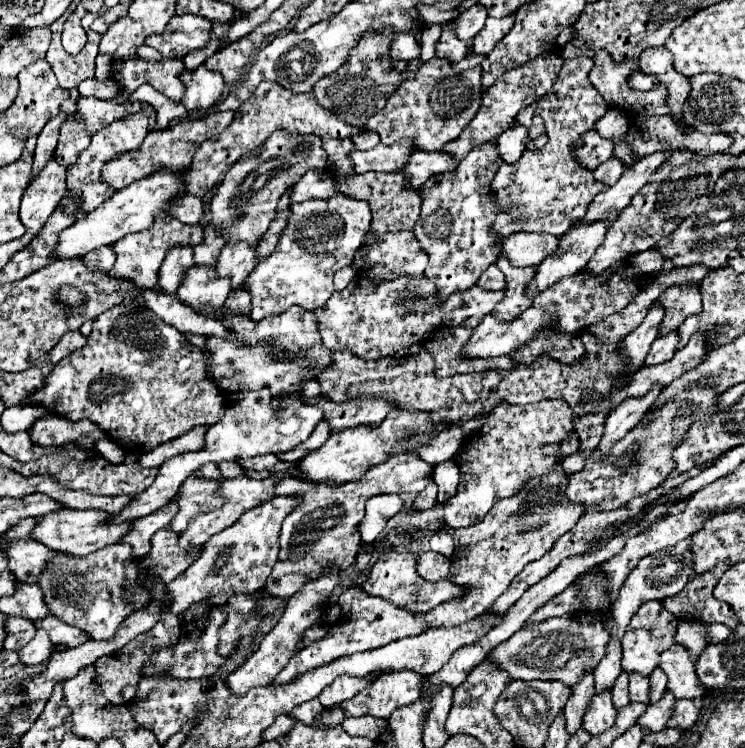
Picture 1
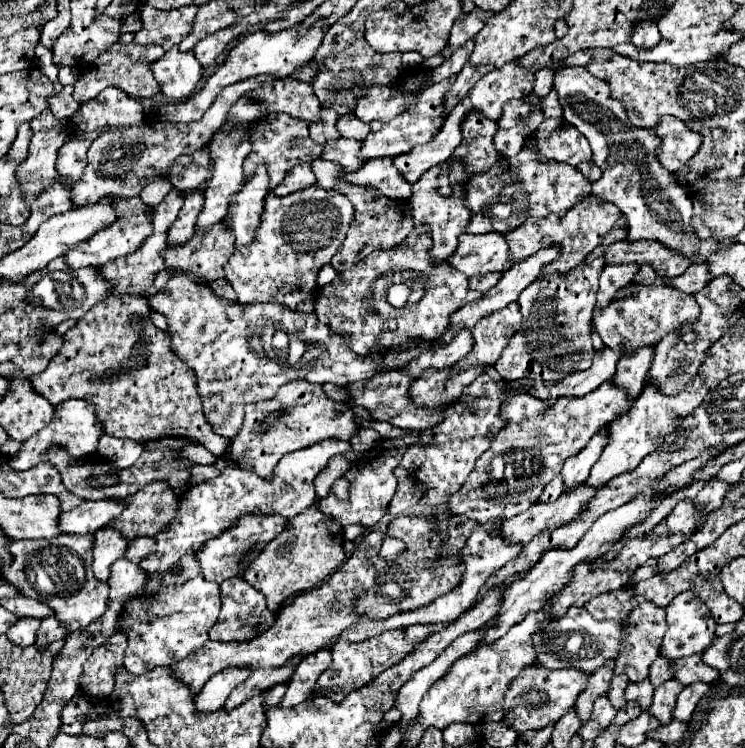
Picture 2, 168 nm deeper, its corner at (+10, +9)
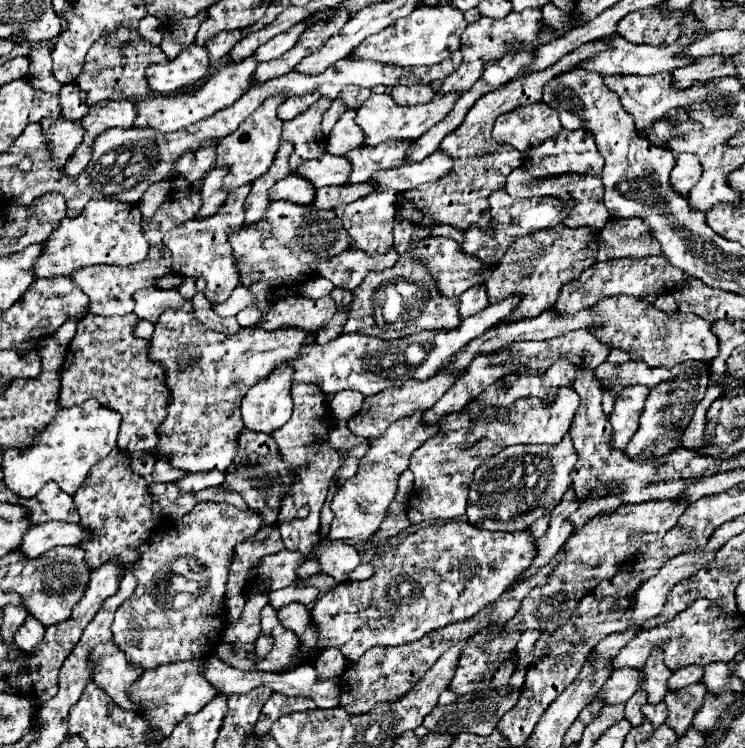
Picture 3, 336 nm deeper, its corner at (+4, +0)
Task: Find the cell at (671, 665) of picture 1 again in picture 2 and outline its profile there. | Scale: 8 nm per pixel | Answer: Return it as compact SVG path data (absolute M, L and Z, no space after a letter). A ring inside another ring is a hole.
M696 653L696 655L690 655L686 659L676 659L672 661L674 663L674 671L676 671L676 679L682 683L682 685L690 685L690 683L696 683L696 681L704 681L704 683L714 683L720 679L720 673L716 669L712 669L710 665L706 665L702 661L702 655Z

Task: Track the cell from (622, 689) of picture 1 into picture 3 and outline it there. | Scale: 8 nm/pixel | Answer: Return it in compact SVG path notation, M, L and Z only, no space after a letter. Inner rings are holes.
M636 690L634 696L626 702L624 718L626 718L632 726L638 726L638 724L644 720L644 716L642 716L642 712L640 712L640 706L642 706L644 702L646 702L646 692L644 692L644 690Z

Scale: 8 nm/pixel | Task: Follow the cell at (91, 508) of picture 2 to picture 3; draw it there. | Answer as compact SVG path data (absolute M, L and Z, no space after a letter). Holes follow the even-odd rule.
M44 522L32 526L22 540L20 550L30 558L36 558L44 554L50 548L64 546L64 544L80 544L84 540L84 530L80 524L68 524L68 522Z

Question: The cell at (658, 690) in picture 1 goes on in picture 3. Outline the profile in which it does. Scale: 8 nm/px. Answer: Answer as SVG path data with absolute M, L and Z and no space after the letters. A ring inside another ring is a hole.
M684 666L684 668L678 668L676 672L672 672L672 676L668 678L668 690L680 690L688 684L694 684L694 682L700 682L702 678L702 668L700 666Z

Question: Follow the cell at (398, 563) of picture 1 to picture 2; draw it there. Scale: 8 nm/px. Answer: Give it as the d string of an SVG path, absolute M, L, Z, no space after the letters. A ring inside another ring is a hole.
M386 537L382 543L382 549L380 549L380 555L384 559L394 559L400 555L400 551L404 551L404 543L394 539L394 537Z

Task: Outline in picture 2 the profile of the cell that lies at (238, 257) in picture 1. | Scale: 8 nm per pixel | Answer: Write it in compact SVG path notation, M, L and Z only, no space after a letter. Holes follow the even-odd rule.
M258 165L252 179L244 183L238 195L234 195L230 201L230 219L226 219L226 223L230 223L238 245L246 245L250 239L254 239L254 231L258 229L264 207L264 197L268 195L268 185L270 177L266 165Z

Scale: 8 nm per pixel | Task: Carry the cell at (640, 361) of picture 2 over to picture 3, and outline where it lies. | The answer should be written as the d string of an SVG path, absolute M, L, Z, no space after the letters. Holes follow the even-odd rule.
M636 384L636 388L622 388L620 396L616 396L614 410L610 414L610 424L612 424L612 446L618 450L624 450L630 442L630 438L636 434L638 422L640 422L640 412L644 408L646 396L650 394L650 388L644 388Z

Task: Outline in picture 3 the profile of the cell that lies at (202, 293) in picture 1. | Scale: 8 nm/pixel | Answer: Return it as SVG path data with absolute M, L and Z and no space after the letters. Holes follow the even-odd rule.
M250 184L240 186L238 190L228 194L226 202L218 210L220 214L214 214L212 218L202 222L190 220L182 228L176 228L164 236L164 246L168 246L168 250L172 252L172 270L176 274L206 280L206 294L214 296L214 292L220 292L218 302L224 302L226 300L224 292L226 296L232 294L232 290L240 282L238 272L234 268L234 256L232 256L232 246L228 244L228 236L230 232L240 230L244 224L244 200L248 192L250 192ZM198 228L204 228L204 230L198 230Z

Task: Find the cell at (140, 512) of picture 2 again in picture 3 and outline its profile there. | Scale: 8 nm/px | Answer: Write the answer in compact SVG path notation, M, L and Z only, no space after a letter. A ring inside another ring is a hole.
M114 448L104 460L94 464L84 484L74 494L74 502L80 514L80 526L92 532L92 538L82 542L90 568L98 568L108 560L134 564L140 556L138 548L148 540L148 528L152 528L152 496L146 492L146 480L130 470L130 458L124 450Z

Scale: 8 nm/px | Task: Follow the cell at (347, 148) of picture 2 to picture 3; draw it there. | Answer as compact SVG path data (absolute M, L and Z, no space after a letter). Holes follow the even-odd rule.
M326 152L318 160L306 160L296 170L296 174L310 180L316 188L322 188L322 186L344 184L344 180L348 180L350 168L352 168L352 164L348 164L348 158L334 156L334 154Z

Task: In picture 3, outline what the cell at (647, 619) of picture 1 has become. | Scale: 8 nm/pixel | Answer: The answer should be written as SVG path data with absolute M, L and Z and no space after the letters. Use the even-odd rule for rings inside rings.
M654 648L652 654L648 656L646 660L646 666L644 666L644 684L642 684L642 690L646 690L648 694L648 702L650 704L656 704L660 700L664 700L668 688L666 688L666 680L668 676L672 674L666 666L664 666L664 652L662 648Z

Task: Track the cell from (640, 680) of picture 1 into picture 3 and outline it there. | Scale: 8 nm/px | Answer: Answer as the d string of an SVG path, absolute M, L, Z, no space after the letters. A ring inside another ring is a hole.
M660 702L660 704L644 704L642 714L652 722L654 728L658 728L660 724L664 724L666 722L666 716L668 716L664 702Z

